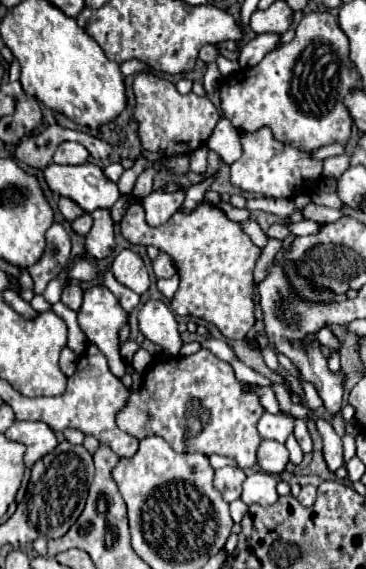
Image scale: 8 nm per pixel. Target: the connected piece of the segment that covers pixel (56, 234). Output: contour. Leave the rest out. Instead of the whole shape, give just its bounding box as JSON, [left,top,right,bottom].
[28,224,70,294]

